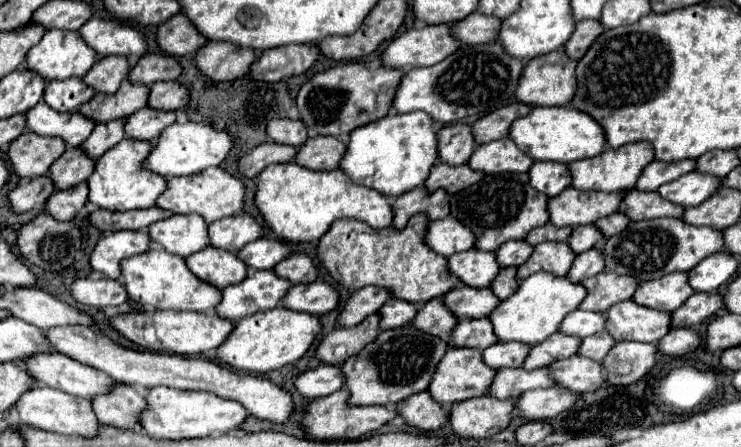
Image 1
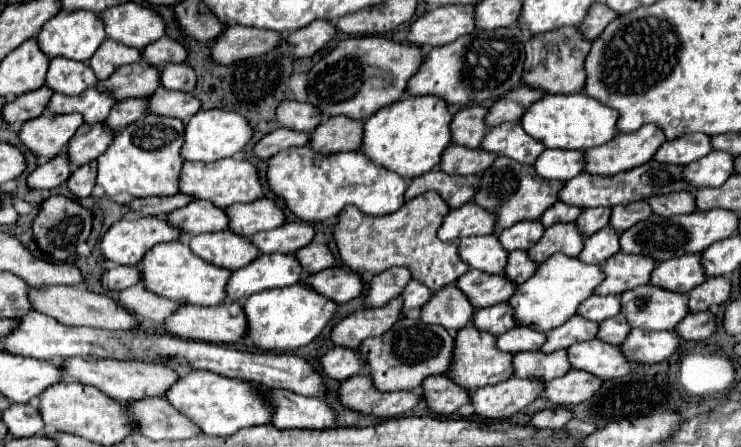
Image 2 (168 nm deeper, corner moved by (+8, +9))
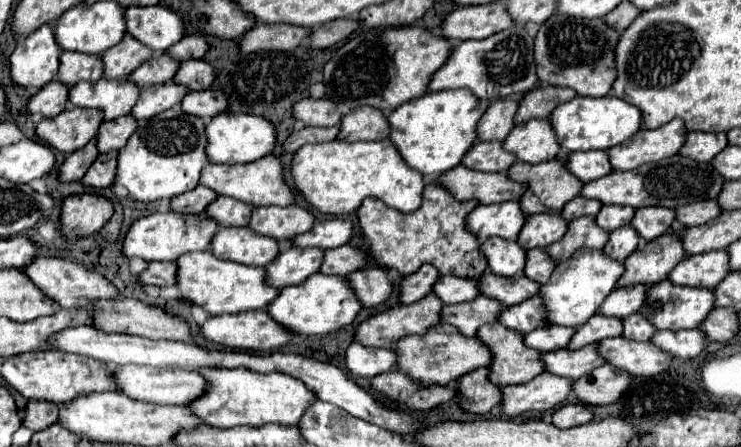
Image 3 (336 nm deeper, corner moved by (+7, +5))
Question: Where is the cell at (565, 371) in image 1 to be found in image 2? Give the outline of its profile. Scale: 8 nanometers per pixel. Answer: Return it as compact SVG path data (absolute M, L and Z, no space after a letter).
M592 339L568 347L568 359L574 369L588 371L600 379L624 377L634 367L634 361L628 359L618 345L604 343L602 339Z

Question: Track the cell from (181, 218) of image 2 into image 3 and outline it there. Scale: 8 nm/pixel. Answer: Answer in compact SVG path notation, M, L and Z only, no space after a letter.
M217 197L203 211L203 215L207 215L209 219L213 219L217 225L223 225L223 227L245 227L249 223L251 209L253 207L247 207L247 203L241 203L237 199Z

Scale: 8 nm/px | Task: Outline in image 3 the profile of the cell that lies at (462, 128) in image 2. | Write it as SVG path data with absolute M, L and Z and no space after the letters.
M493 101L477 123L477 141L501 141L513 129L517 101Z

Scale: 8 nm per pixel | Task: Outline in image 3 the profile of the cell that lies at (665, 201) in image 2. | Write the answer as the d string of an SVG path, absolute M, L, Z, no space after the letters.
M701 201L701 203L679 205L675 209L675 213L677 213L679 225L693 227L693 225L701 225L701 223L707 223L707 221L715 219L717 215L721 215L721 209L719 209L717 201Z

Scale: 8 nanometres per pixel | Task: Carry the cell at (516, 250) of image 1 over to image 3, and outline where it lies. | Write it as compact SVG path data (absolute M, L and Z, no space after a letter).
M537 213L537 215L529 215L525 219L523 229L519 231L517 243L521 247L525 247L525 251L529 249L545 249L549 243L555 243L557 239L561 239L561 235L565 233L565 219L561 219L561 215L551 215L551 213Z

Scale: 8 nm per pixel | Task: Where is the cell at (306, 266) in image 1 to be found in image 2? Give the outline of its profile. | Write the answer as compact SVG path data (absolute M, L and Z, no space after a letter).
M312 241L310 245L296 251L296 257L300 259L300 263L308 275L336 265L336 257L332 255L332 251L324 243L316 243L316 241Z

